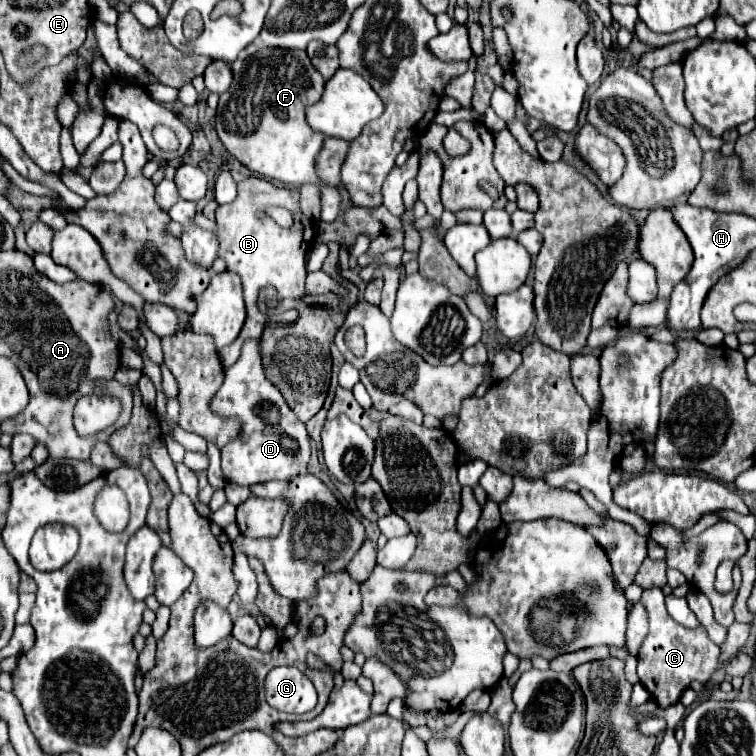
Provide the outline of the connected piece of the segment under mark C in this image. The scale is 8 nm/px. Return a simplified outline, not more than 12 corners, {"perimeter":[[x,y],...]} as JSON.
{"perimeter":[[646,588],[650,632],[638,676],[660,708],[694,680],[744,676],[752,658],[722,662],[704,626],[666,612],[662,588]]}

